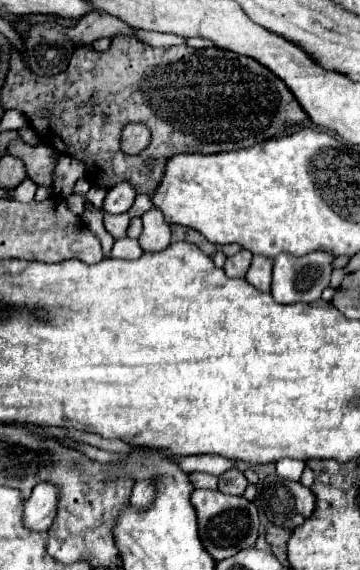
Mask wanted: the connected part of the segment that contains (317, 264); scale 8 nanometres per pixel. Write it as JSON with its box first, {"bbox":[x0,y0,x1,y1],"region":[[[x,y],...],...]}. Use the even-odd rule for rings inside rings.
{"bbox":[272,252,334,304],"region":[[[310,252],[306,256],[290,256],[280,254],[274,260],[274,274],[272,274],[272,296],[280,304],[296,304],[296,302],[316,302],[320,300],[322,290],[330,282],[334,256],[326,256],[324,252]]]}

